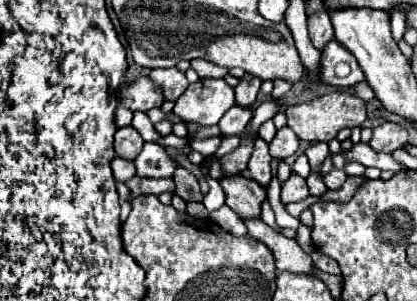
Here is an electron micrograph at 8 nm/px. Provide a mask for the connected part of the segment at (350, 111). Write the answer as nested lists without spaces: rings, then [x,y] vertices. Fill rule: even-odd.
[[[327,93],[323,97],[317,97],[309,103],[299,103],[299,105],[291,105],[285,111],[287,115],[287,125],[299,135],[301,141],[307,143],[317,143],[317,141],[331,141],[337,137],[337,133],[345,127],[361,127],[363,121],[367,119],[367,107],[365,101],[351,95],[351,93]]]

